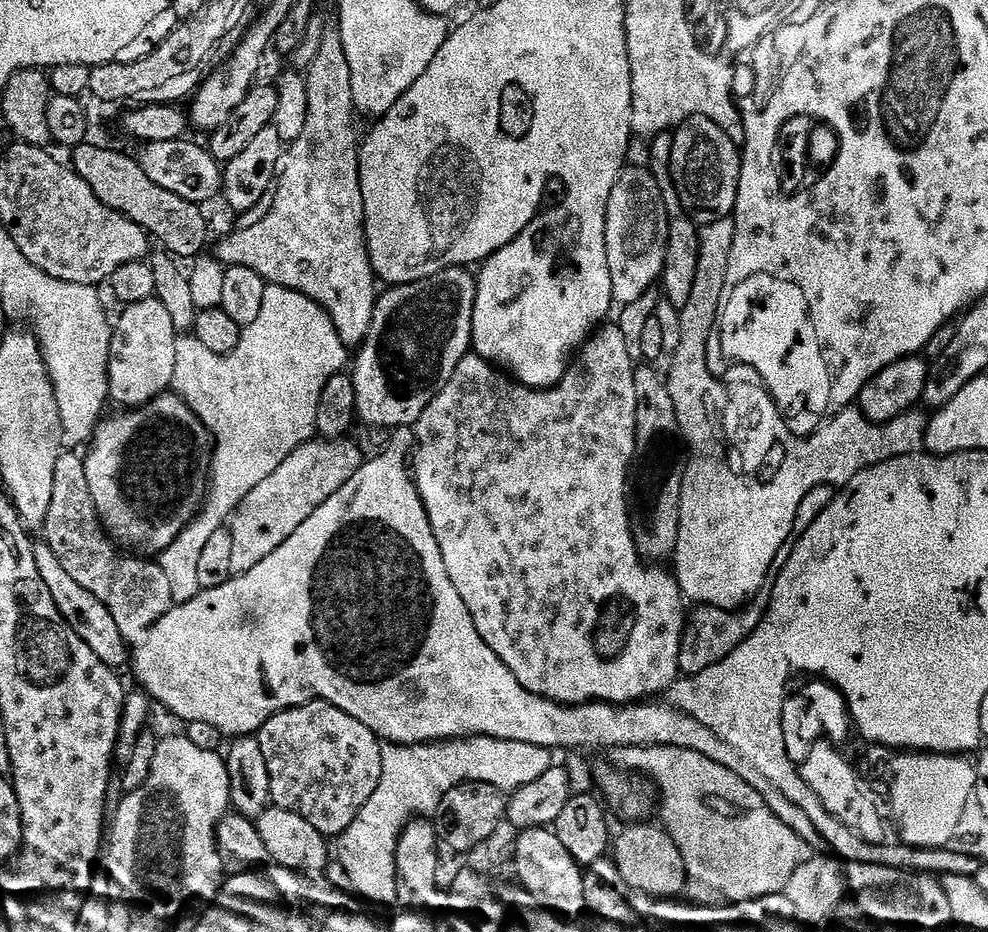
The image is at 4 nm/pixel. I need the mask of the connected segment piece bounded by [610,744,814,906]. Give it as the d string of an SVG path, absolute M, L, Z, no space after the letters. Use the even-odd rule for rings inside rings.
M653 744L646 748L638 746L630 746L629 748L613 748L610 756L611 763L621 770L627 770L629 773L645 772L650 779L656 783L656 788L660 791L660 820L659 823L665 832L668 833L670 839L677 846L677 850L681 856L681 862L684 864L686 896L691 903L697 906L719 906L721 904L741 904L747 900L757 900L763 896L769 896L775 892L781 892L786 886L786 882L794 874L794 870L798 866L802 866L804 861L813 859L813 845L804 843L804 840L798 834L794 834L794 830L790 830L790 826L783 824L780 819L775 816L768 808L768 803L747 784L742 778L738 778L730 770L726 770L720 764L714 762L710 758L706 758L702 754L698 754L694 750L686 750L685 748L675 748L674 746L666 746L665 744Z

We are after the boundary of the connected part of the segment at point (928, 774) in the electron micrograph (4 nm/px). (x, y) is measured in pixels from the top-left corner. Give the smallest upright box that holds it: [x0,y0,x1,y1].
[886,754,970,848]

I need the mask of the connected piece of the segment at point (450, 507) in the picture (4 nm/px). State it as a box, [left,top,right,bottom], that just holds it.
[410,327,686,706]

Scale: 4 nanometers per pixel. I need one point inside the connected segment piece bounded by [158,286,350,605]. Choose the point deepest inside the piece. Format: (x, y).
(259, 401)

